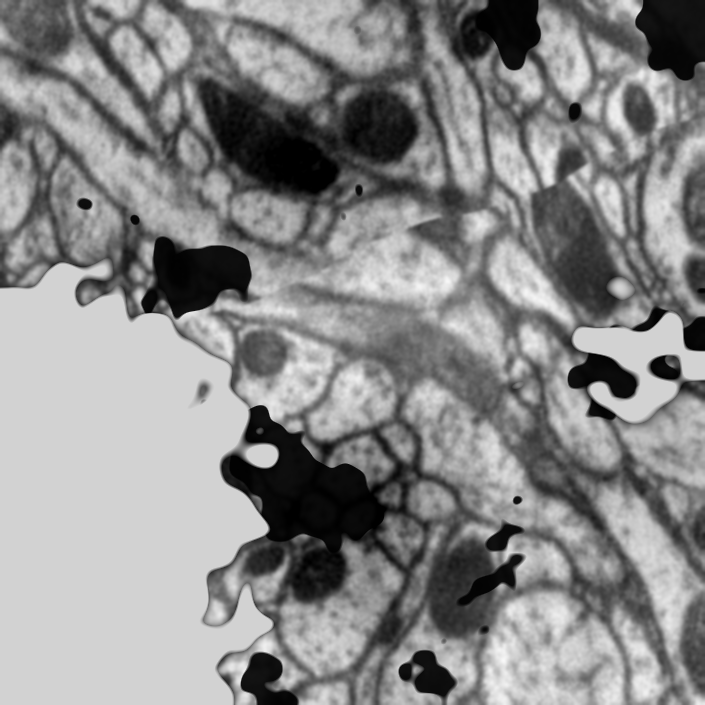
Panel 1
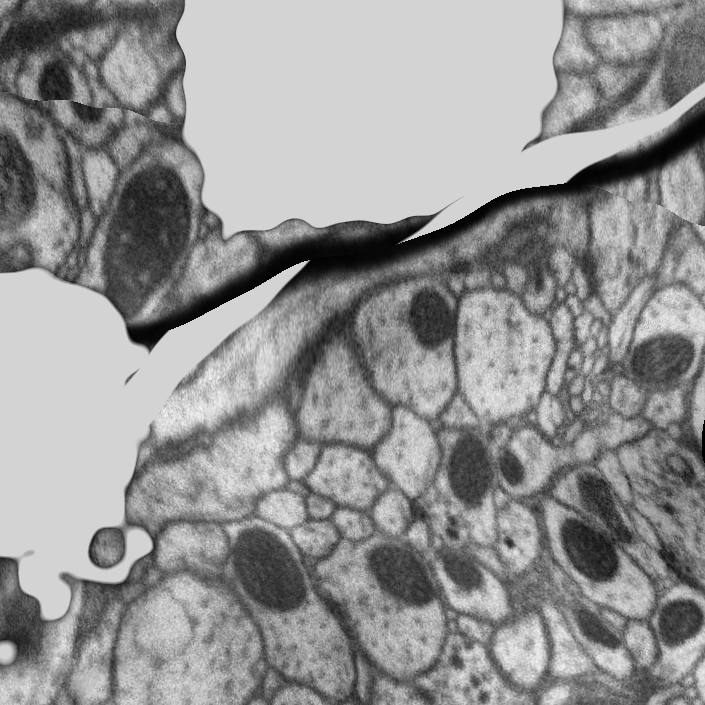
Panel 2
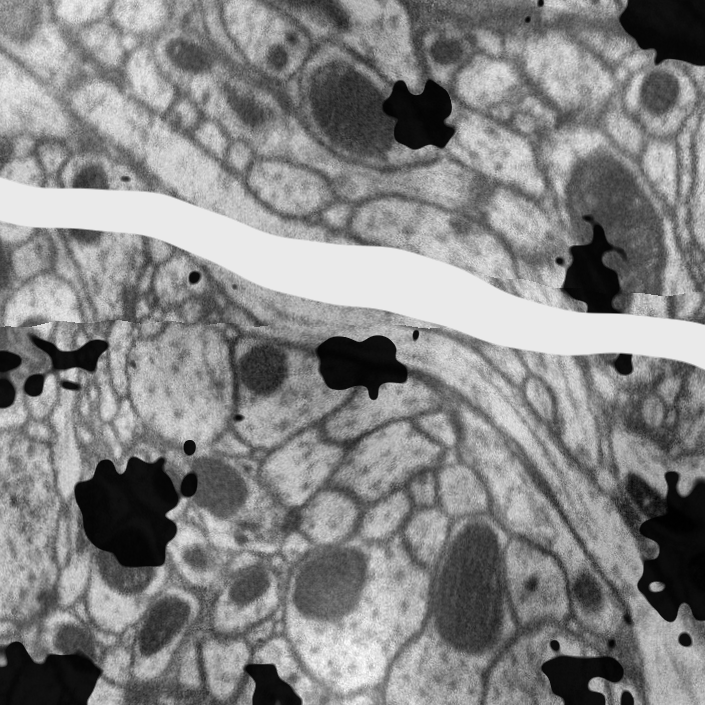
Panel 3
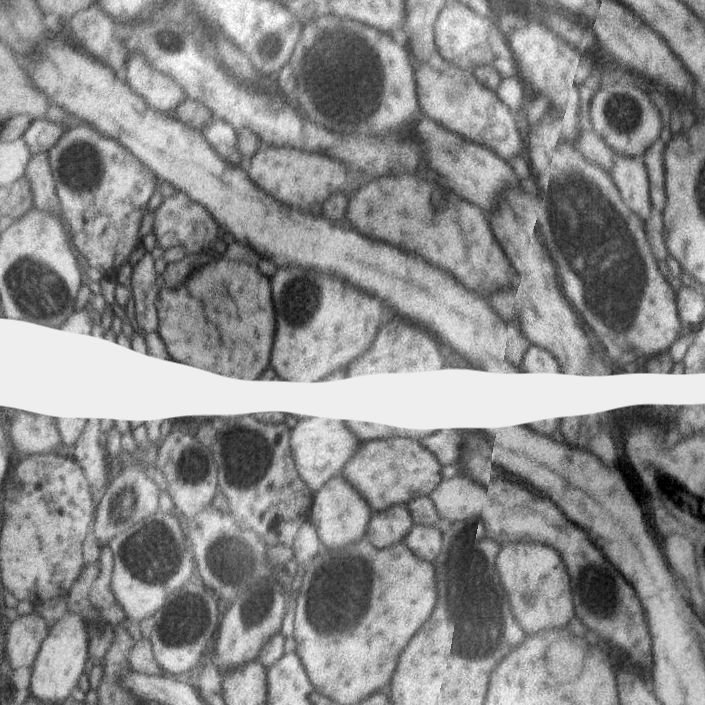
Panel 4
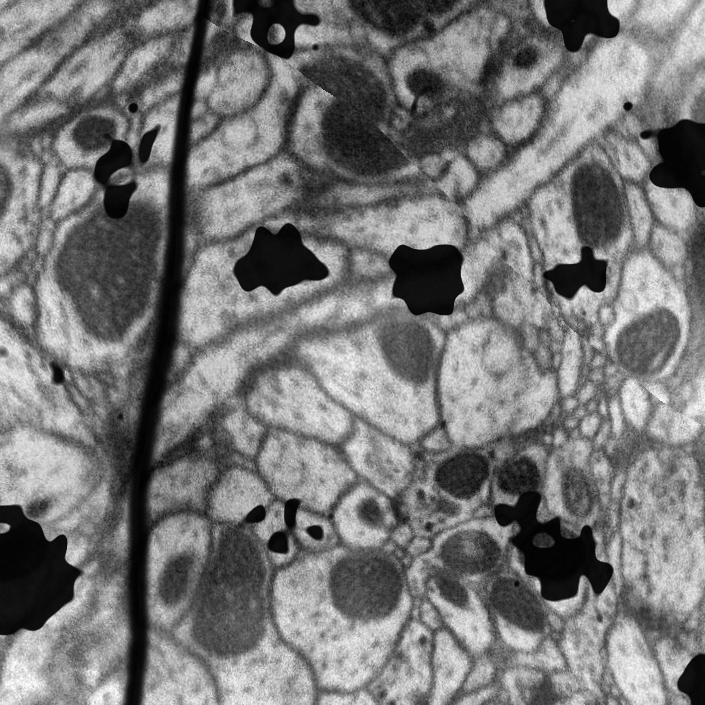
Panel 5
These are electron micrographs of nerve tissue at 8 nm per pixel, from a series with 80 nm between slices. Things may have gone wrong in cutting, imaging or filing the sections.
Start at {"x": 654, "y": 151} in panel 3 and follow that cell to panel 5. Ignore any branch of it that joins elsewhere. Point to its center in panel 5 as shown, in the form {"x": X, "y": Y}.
{"x": 78, "y": 187}

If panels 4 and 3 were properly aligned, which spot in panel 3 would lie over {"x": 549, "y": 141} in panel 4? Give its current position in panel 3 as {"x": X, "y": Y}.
{"x": 571, "y": 171}

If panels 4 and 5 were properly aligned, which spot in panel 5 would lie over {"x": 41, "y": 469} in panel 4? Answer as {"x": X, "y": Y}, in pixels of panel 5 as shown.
{"x": 669, "y": 462}

